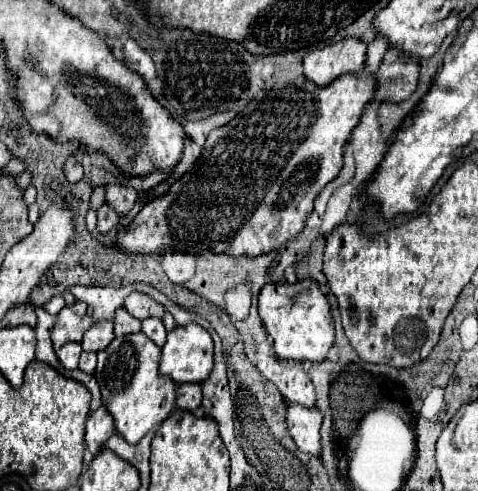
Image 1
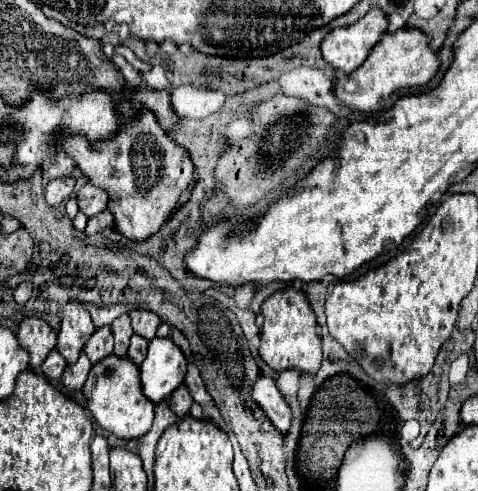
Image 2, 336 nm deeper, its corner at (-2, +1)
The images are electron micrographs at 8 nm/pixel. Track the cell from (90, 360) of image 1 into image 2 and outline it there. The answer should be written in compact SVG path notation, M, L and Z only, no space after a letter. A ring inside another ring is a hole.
M80 352L80 358L78 362L74 364L68 364L66 370L64 370L64 376L62 376L62 382L66 384L66 388L70 390L80 390L88 378L88 372L92 368L92 362L88 360L88 356L84 352Z

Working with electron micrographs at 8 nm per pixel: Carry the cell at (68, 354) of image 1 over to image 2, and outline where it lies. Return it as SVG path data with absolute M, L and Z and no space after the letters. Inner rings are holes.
M52 350L42 364L42 372L48 380L58 380L62 376L64 368L66 368L66 360L62 358L62 354L58 350Z

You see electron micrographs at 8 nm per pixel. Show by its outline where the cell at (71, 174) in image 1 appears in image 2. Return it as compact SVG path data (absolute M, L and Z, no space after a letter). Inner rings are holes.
M56 178L45 187L45 200L50 206L58 206L60 202L68 200L72 190L74 190L74 182L76 178Z

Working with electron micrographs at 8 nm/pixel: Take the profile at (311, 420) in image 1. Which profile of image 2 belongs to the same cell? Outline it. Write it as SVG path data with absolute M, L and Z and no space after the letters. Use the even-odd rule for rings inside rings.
M260 376L260 380L256 380L256 384L254 384L252 398L264 408L264 412L268 414L272 424L282 434L288 434L290 424L292 424L292 412L290 412L288 402L284 400L280 390L276 388L274 380L268 376Z

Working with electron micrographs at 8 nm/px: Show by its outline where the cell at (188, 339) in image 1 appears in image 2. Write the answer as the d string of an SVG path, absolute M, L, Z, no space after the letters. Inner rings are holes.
M154 338L140 364L142 390L152 402L168 398L186 376L186 356L172 338Z

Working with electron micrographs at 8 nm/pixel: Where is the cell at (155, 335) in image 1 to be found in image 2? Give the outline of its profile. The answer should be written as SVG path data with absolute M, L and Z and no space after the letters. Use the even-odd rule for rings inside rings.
M134 334L134 336L132 336L132 342L130 342L130 348L128 348L128 358L134 360L136 364L144 362L146 348L148 348L148 340L142 338L140 334Z

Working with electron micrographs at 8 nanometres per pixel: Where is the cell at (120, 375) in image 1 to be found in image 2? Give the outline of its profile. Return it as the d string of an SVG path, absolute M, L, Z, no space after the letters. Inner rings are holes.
M106 356L104 360L96 362L92 366L92 372L88 374L88 380L82 388L84 396L90 402L90 412L94 416L94 420L108 430L110 434L114 434L116 438L140 438L144 436L154 422L154 402L148 400L140 388L140 370L136 364L132 364L132 360L128 360L126 356Z

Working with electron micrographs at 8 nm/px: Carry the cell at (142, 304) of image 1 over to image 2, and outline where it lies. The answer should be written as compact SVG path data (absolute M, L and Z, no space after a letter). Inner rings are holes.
M132 310L130 318L132 318L132 328L134 328L136 334L144 336L146 340L152 340L156 336L156 328L160 324L160 318L154 312Z

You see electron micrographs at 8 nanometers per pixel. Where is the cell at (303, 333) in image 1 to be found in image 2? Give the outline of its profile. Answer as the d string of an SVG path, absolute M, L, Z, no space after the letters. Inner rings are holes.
M286 288L282 292L274 292L262 304L262 344L260 358L276 372L298 368L300 372L318 372L322 362L322 340L316 330L316 316L310 308L310 302L304 292L296 292L294 288Z

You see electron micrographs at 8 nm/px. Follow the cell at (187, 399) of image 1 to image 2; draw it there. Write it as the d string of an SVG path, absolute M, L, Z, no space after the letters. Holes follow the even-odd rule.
M182 384L180 388L176 388L176 392L172 392L172 396L168 398L168 404L170 404L170 408L172 408L172 412L178 416L178 418L184 418L184 416L188 416L188 410L190 410L190 406L192 406L192 396L190 396L190 392L188 392L188 388Z

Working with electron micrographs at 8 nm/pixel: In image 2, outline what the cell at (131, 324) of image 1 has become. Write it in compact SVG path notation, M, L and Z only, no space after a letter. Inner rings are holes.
M122 314L120 318L116 318L112 322L112 332L114 332L114 354L116 356L126 356L130 338L134 334L132 324L130 324L130 316L128 314Z

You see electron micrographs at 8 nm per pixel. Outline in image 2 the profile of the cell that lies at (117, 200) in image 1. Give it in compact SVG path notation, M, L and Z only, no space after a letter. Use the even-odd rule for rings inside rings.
M86 184L78 192L78 206L88 218L92 218L108 208L108 192L96 188L94 184Z

